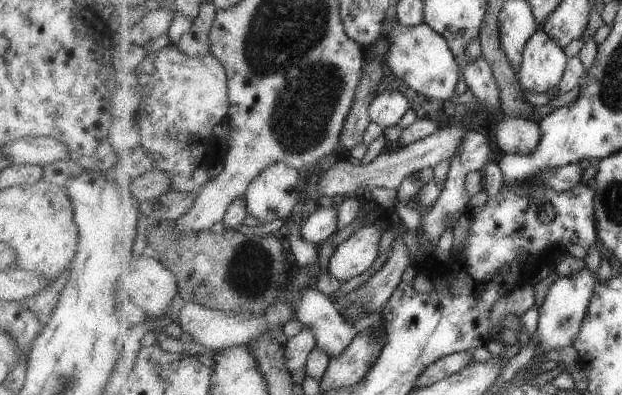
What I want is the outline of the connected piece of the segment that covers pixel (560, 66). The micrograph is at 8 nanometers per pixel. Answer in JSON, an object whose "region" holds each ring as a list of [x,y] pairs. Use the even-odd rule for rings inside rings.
{"region":[[[540,26],[526,44],[524,61],[517,73],[519,82],[526,90],[535,93],[558,89],[570,59],[564,48]]]}

